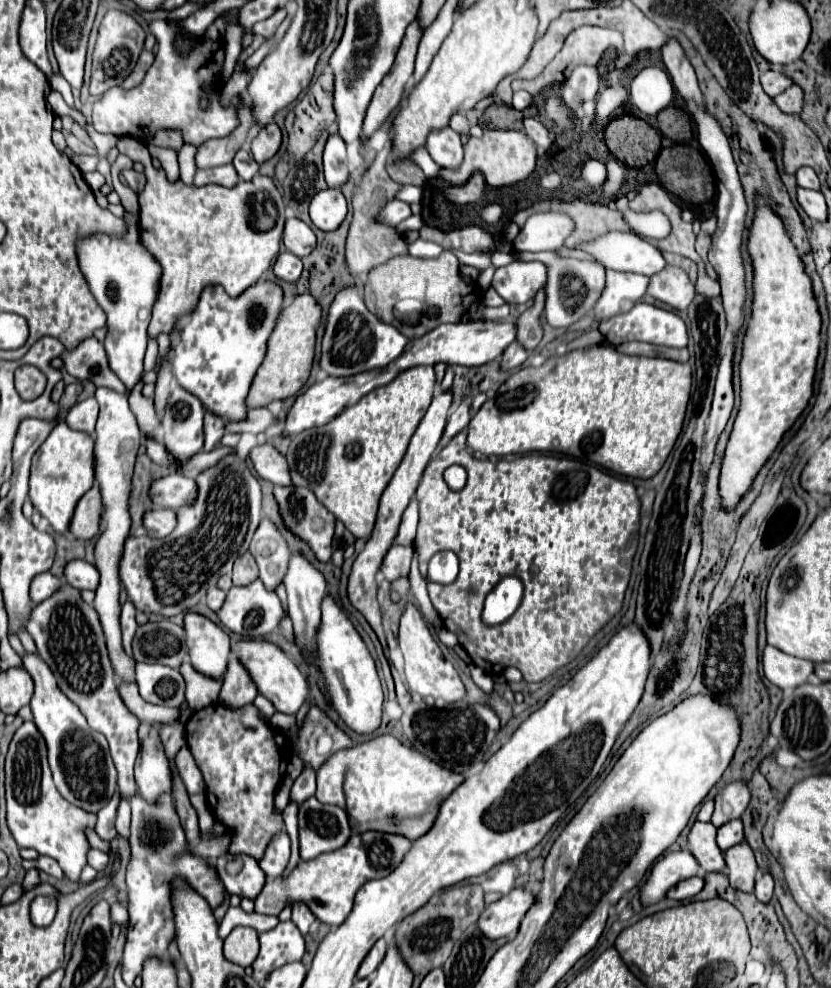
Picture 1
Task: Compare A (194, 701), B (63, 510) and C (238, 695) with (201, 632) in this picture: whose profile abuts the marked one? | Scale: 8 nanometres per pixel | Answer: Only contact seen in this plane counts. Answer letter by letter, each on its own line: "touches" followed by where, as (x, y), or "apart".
A: touches (202, 673)
B: apart
C: touches (226, 664)

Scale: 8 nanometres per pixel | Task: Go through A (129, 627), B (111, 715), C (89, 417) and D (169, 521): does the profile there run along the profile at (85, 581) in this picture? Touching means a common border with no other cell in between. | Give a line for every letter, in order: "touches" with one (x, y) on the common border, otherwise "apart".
A: apart
B: touches (71, 585)
C: apart
D: apart

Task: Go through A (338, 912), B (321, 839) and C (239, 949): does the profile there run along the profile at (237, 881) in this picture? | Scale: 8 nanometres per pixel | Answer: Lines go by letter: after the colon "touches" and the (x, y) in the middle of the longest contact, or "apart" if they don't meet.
A: touches (261, 890)
B: apart
C: apart

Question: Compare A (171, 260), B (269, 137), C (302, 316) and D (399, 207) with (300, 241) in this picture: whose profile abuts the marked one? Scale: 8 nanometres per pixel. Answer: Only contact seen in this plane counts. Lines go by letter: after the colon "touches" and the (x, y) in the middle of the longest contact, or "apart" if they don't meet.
A: touches (283, 228)
B: apart
C: apart
D: apart

